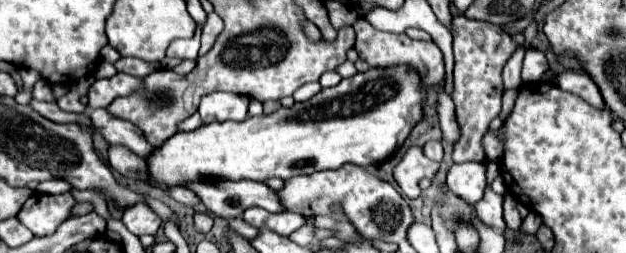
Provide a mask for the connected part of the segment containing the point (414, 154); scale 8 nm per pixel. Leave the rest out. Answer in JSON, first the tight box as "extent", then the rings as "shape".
{"extent":[393,147,439,199],"shape":[[[411,147],[409,153],[405,153],[403,161],[395,167],[393,175],[395,175],[397,185],[403,189],[403,193],[409,199],[417,199],[421,195],[419,181],[433,179],[437,171],[439,171],[439,163],[427,159],[421,147]]]}

